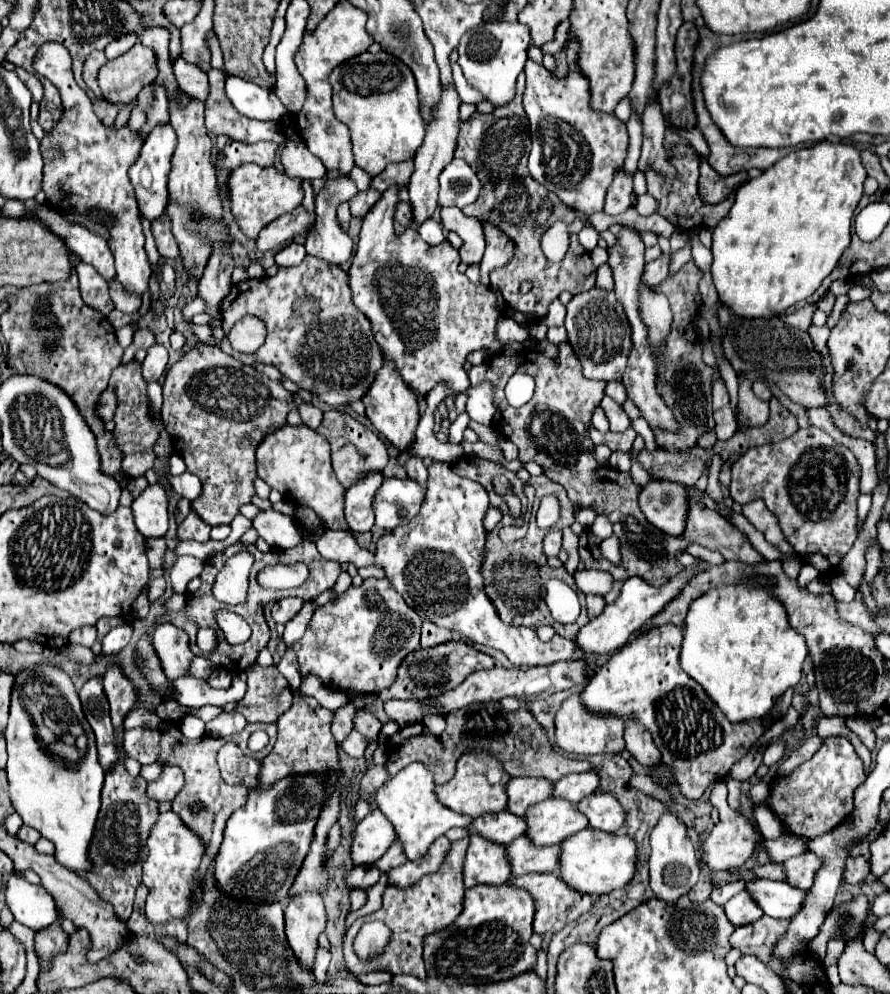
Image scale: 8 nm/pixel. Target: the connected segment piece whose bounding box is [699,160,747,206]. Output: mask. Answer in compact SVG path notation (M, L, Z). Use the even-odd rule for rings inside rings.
M707 160L701 162L701 176L699 176L699 194L705 204L719 204L725 198L729 198L731 192L735 192L743 182L747 180L747 174L735 174L731 178L723 178L707 166Z

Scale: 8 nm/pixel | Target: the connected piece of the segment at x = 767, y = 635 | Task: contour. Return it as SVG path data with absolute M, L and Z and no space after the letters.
M723 586L723 588L715 588L709 590L707 594L703 594L703 598L697 598L691 604L691 610L687 614L687 622L685 622L685 638L683 638L683 646L681 646L681 668L703 686L703 690L707 692L707 696L721 708L721 712L725 714L725 718L729 722L747 722L747 720L757 720L763 718L765 714L769 714L769 710L775 706L775 702L789 690L795 688L801 680L801 672L803 672L803 662L807 658L809 650L805 644L805 638L801 634L797 634L789 622L787 622L787 612L783 608L779 608L779 602L771 602L771 598L767 598L767 594L763 594L763 590L743 590L743 586Z

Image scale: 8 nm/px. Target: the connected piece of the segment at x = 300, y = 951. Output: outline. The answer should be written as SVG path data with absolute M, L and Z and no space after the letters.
M317 892L297 894L285 908L285 934L301 964L313 966L317 936L325 930L327 916L323 898Z

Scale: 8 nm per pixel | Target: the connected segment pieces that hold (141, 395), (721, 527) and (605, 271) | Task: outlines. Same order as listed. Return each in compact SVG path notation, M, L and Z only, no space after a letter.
M131 360L125 366L119 366L109 380L109 386L115 390L117 394L117 408L115 408L115 444L123 454L123 462L121 462L121 470L125 472L129 478L137 478L144 476L149 468L153 468L155 462L155 454L153 454L153 444L159 436L159 432L163 430L161 422L155 422L149 416L149 406L147 406L147 382L141 376L141 364Z
M689 500L689 504L689 520L683 534L687 540L721 552L725 560L735 560L743 564L765 562L765 558L749 544L747 536L739 528L735 528L715 510L703 508L695 500Z
M603 264L599 270L597 270L597 278L595 278L597 282L595 282L595 288L601 288L601 290L605 290L605 292L609 292L609 290L613 290L613 274L611 274L611 268L607 266L607 264Z

